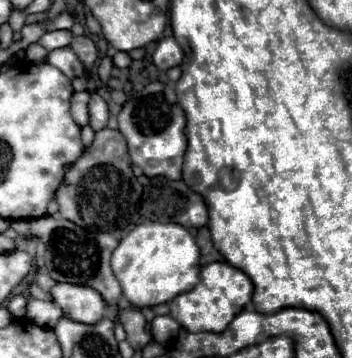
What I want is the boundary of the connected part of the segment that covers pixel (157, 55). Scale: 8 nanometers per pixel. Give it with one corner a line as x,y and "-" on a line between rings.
162,38
156,44
152,60
154,60
154,64
156,64
158,70
166,72
166,70
182,64
184,50
180,50
180,44
174,38

